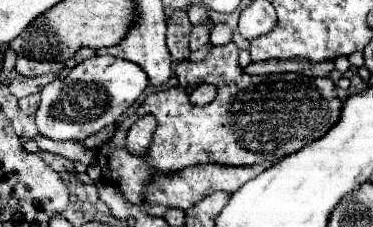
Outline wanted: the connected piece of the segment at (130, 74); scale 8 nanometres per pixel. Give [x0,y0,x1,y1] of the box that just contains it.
[35,56,149,142]

